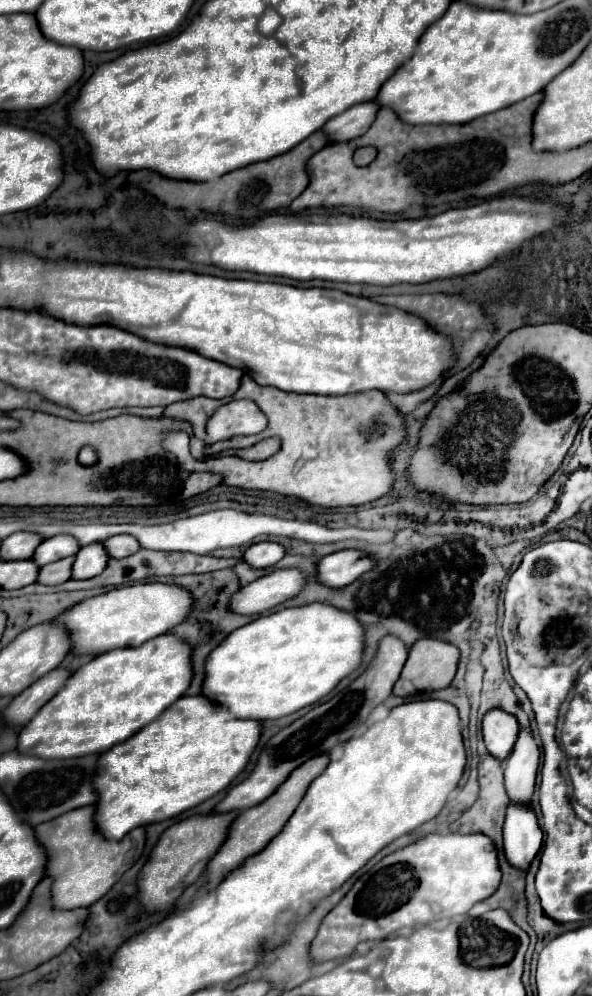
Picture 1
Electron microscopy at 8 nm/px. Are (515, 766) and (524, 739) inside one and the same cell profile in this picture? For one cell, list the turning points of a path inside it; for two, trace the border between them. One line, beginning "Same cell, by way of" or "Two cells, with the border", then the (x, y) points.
Same cell, by way of (522, 753)

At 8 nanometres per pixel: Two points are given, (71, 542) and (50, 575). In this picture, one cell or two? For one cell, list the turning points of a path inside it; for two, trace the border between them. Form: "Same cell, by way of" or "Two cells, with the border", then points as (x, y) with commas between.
Two cells, with the border (40, 567), (46, 566), (47, 564), (51, 564), (51, 562), (56, 562), (57, 560), (67, 558), (67, 556), (76, 556)

